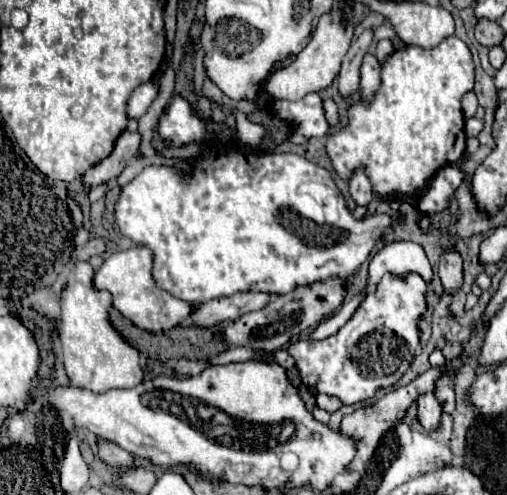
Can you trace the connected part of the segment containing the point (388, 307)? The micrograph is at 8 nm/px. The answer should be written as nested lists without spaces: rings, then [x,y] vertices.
[[[384,275],[352,315],[352,319],[324,341],[298,341],[290,345],[302,381],[316,393],[336,395],[344,405],[354,405],[374,397],[380,389],[390,389],[410,369],[420,349],[418,321],[428,309],[428,285],[420,275]]]

